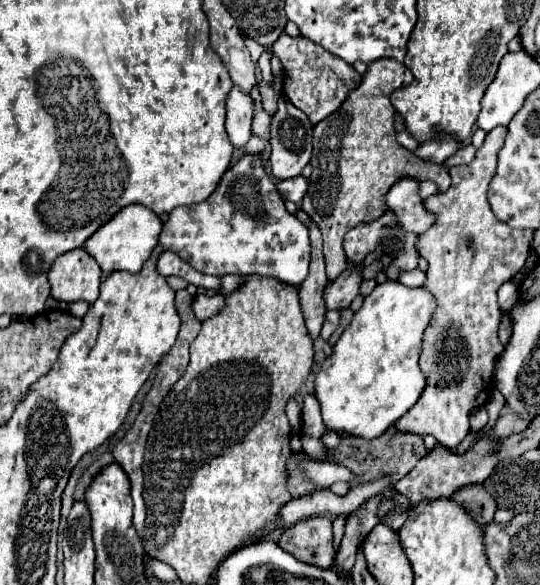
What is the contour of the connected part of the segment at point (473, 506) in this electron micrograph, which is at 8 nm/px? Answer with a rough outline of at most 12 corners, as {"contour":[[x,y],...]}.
{"contour":[[482,485],[452,495],[482,525],[492,523],[496,501]]}

